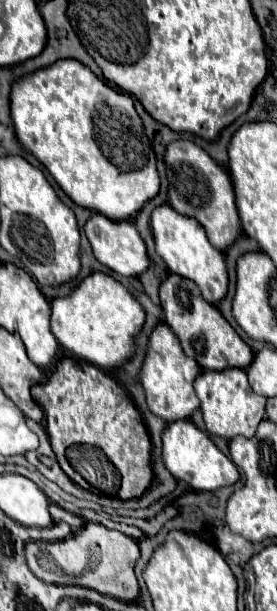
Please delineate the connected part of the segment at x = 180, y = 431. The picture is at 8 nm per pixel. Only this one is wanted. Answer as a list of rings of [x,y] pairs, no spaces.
[[[190,419],[170,423],[162,435],[162,443],[164,443],[162,457],[164,457],[166,469],[176,479],[188,483],[196,491],[214,491],[214,489],[220,489],[226,485],[234,485],[240,479],[236,465]]]

